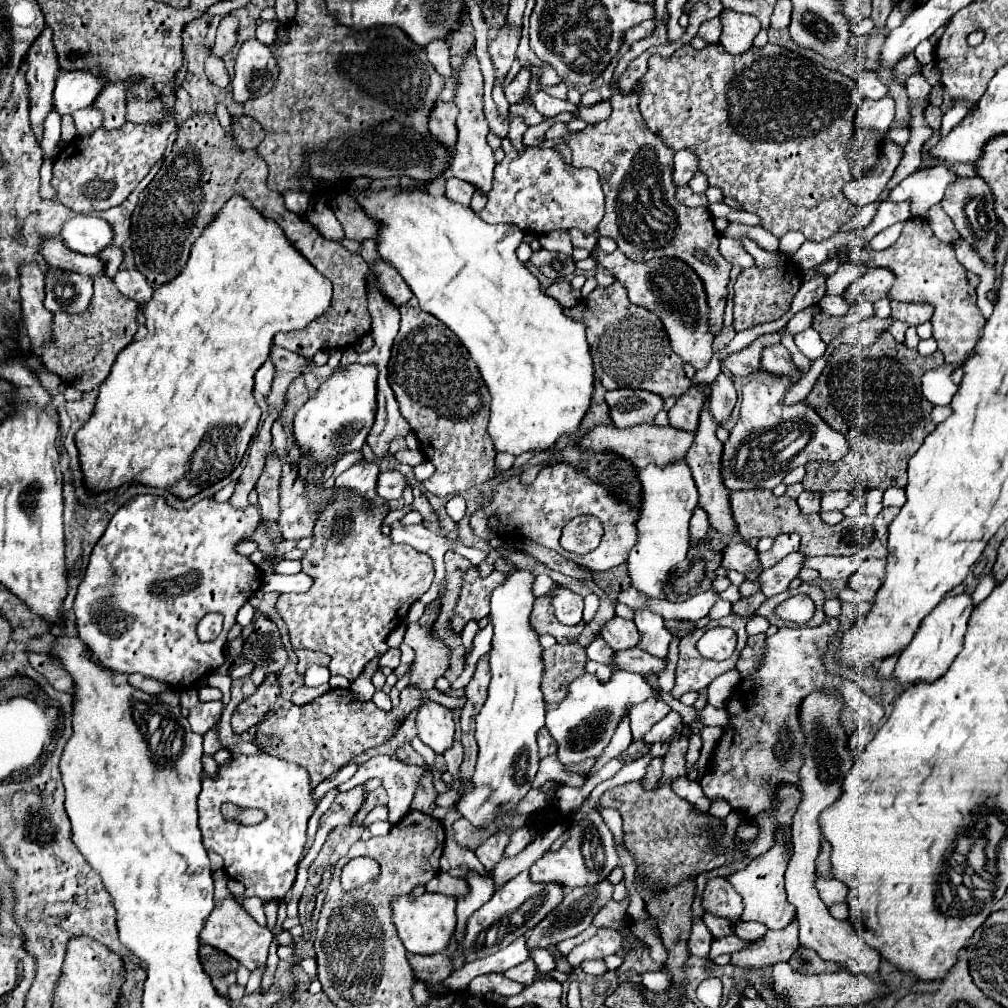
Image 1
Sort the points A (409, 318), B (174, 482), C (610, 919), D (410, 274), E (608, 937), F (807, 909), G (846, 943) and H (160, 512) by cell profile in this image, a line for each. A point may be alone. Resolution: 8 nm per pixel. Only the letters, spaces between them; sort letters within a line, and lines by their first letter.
A
B
C
D
E
F G
H

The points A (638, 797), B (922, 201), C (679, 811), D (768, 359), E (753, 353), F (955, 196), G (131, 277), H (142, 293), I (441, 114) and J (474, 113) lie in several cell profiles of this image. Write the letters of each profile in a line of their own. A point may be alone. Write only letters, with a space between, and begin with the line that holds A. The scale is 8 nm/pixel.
A C
B
D
E
F
G H
I
J

